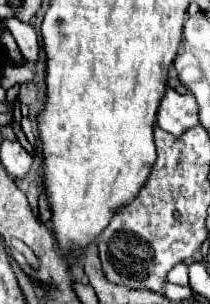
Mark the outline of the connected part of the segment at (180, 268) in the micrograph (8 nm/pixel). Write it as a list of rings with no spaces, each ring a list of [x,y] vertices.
[[[179,262],[171,272],[169,272],[169,276],[167,276],[167,282],[173,282],[173,284],[185,284],[187,282],[187,264],[183,264],[183,262]]]

